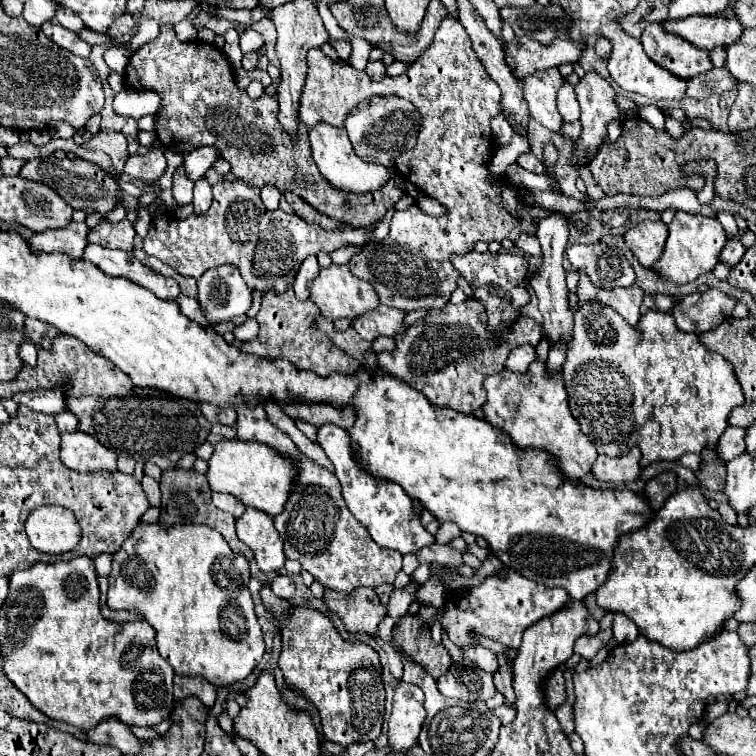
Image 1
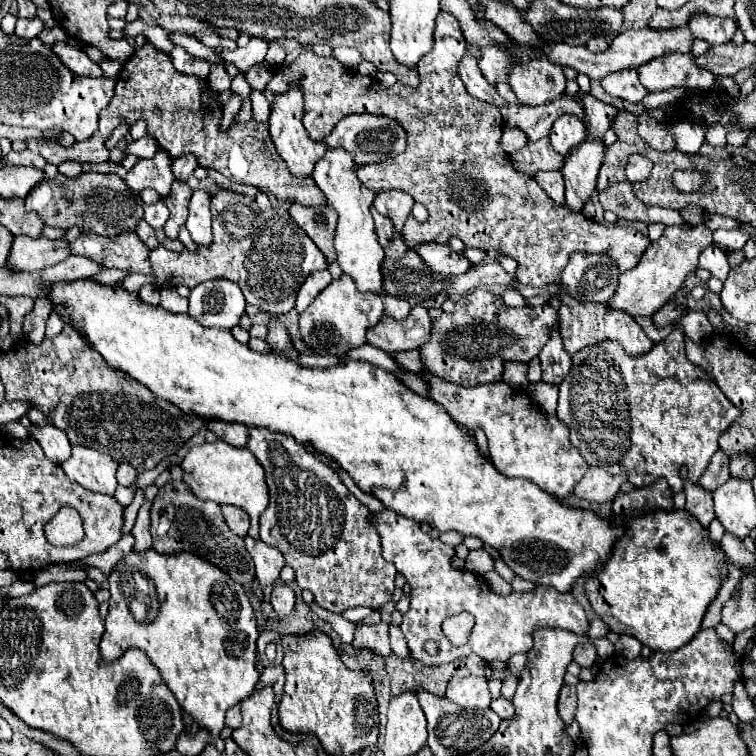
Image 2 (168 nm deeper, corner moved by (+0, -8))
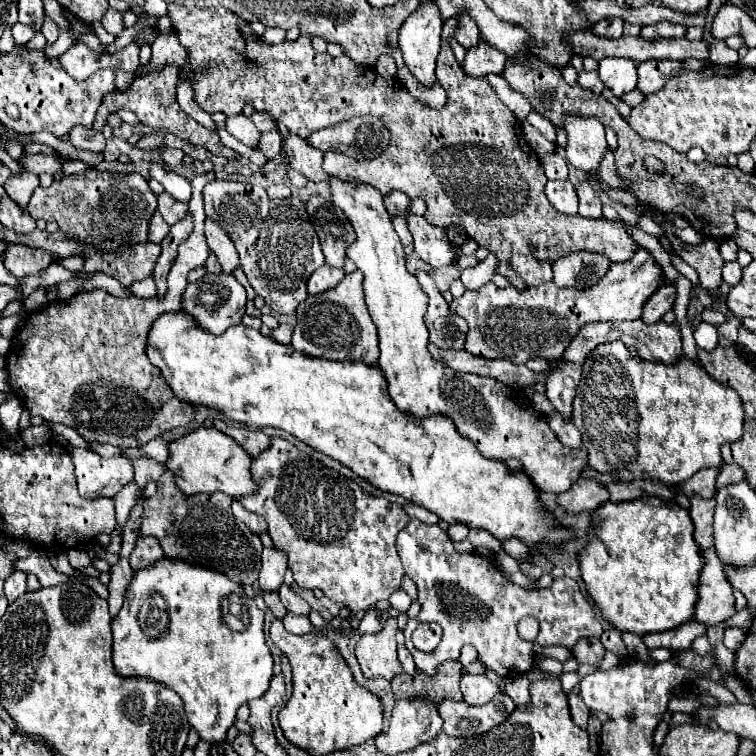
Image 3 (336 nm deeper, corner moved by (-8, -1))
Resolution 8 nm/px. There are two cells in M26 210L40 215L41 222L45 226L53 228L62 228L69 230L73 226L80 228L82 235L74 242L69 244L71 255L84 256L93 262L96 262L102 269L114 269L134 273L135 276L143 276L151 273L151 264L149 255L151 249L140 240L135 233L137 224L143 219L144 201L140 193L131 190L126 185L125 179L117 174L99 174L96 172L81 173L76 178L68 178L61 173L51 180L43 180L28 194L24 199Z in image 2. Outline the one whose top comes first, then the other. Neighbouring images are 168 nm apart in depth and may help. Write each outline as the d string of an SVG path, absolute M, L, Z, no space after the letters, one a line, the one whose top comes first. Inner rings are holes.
M96 172L81 173L76 178L68 178L61 173L51 180L43 180L24 199L26 210L40 215L41 222L45 226L69 230L73 226L80 228L82 233L90 232L104 237L116 237L122 233L135 232L137 224L143 219L144 201L140 193L131 190L126 185L125 179L117 174L99 174Z
M90 232L69 244L71 255L84 256L96 262L102 269L114 269L143 276L151 273L149 255L151 249L135 232L116 237L104 237Z

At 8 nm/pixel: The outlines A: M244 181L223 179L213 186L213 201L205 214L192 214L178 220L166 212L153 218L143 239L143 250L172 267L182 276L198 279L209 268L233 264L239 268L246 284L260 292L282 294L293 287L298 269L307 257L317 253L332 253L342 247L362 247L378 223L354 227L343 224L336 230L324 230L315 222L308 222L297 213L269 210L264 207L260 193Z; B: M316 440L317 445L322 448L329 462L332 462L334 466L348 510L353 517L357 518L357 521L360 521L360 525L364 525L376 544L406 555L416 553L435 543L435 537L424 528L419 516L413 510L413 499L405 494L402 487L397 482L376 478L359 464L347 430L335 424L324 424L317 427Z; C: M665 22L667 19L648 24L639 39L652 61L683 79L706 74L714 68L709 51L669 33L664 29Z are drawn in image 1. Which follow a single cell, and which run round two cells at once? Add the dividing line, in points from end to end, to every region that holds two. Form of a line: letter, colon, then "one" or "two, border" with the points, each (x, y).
A: one
B: one
C: one

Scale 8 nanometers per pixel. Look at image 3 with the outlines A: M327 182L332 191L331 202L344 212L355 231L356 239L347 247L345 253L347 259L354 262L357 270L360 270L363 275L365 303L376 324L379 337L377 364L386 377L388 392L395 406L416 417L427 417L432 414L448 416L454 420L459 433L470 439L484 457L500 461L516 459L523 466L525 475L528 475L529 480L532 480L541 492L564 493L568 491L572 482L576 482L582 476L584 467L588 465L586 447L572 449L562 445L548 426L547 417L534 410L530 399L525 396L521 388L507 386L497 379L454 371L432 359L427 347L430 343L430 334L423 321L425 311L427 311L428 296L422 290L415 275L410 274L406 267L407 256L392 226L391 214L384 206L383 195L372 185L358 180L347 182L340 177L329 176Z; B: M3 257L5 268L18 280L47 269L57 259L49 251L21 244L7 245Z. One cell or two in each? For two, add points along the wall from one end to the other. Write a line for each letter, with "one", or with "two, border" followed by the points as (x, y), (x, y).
A: one
B: one

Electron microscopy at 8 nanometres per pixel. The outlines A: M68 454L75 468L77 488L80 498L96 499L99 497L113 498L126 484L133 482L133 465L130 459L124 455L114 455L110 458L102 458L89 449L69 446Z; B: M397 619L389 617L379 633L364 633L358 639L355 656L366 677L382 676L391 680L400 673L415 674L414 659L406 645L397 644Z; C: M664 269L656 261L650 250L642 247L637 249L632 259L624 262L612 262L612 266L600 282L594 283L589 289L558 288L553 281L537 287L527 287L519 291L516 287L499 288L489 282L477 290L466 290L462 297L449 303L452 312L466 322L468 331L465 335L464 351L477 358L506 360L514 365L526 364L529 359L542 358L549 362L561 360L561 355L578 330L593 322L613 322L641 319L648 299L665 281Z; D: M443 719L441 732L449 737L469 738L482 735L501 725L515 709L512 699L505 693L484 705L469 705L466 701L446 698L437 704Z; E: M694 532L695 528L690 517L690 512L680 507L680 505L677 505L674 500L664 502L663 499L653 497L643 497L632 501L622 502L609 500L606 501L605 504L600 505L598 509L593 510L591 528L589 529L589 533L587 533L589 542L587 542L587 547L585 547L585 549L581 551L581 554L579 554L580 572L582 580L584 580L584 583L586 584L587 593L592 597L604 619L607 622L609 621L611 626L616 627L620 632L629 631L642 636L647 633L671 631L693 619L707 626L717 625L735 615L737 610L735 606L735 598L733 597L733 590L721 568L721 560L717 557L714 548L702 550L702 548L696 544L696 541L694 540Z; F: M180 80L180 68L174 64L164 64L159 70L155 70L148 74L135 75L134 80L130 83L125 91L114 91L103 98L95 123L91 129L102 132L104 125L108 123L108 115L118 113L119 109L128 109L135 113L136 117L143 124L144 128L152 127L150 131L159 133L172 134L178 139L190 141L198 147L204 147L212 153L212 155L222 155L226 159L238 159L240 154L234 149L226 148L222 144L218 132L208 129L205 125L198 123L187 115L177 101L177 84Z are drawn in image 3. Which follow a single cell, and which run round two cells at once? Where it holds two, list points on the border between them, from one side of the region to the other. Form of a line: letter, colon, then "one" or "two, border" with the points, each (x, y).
A: one
B: two, border (397, 644), (397, 659), (403, 671)
C: one
D: one
E: two, border (703, 550), (705, 565), (701, 569), (699, 576), (694, 618)
F: one

